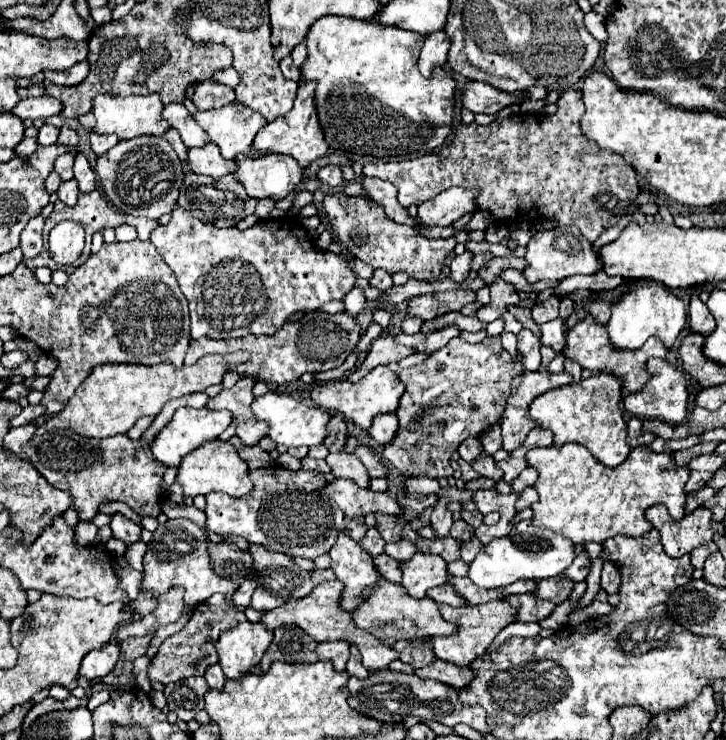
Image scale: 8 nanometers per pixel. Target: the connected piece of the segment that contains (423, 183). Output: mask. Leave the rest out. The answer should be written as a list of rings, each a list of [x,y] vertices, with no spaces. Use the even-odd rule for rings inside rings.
[[[565,90],[557,102],[557,114],[543,116],[543,114],[513,114],[503,120],[495,120],[493,124],[479,126],[477,122],[461,124],[455,130],[453,142],[439,150],[437,154],[425,154],[415,160],[398,160],[394,162],[372,162],[363,168],[365,176],[375,176],[389,180],[399,190],[399,204],[411,206],[425,200],[435,198],[443,190],[449,190],[451,186],[463,186],[463,188],[479,188],[477,206],[481,210],[487,210],[493,218],[509,218],[521,214],[529,222],[535,222],[537,218],[551,218],[557,226],[569,226],[575,224],[581,234],[595,242],[603,232],[607,222],[611,220],[611,214],[605,206],[599,206],[593,196],[595,194],[611,194],[619,200],[631,200],[639,194],[639,184],[635,170],[619,156],[617,152],[599,148],[593,140],[587,140],[579,128],[579,120],[585,112],[581,90]]]

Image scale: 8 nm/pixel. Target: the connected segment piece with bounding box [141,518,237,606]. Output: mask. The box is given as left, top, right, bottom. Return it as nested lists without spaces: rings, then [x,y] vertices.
[[[177,518],[177,520],[167,520],[165,524],[161,524],[155,532],[153,538],[147,544],[147,554],[143,558],[143,582],[141,582],[141,590],[151,590],[151,594],[157,598],[163,592],[167,592],[173,586],[183,586],[185,588],[185,604],[193,606],[193,604],[201,604],[205,602],[209,596],[213,596],[215,592],[227,594],[227,592],[235,592],[237,584],[221,578],[213,566],[211,566],[211,556],[207,552],[207,534],[193,524],[187,518]]]

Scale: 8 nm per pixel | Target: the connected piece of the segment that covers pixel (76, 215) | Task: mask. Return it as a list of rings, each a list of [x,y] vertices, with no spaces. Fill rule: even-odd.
[[[95,190],[95,192],[91,192],[91,194],[81,194],[81,198],[79,198],[79,204],[77,206],[65,206],[63,202],[57,202],[55,204],[55,208],[53,208],[53,212],[51,212],[51,216],[45,220],[45,225],[43,228],[43,244],[44,249],[39,256],[35,256],[35,258],[31,258],[29,260],[29,270],[35,270],[35,268],[39,268],[39,266],[47,266],[47,268],[51,268],[51,270],[65,270],[67,274],[71,274],[77,266],[81,266],[89,258],[91,255],[91,236],[95,234],[95,232],[101,232],[101,230],[105,230],[105,228],[117,228],[117,226],[121,226],[121,224],[131,224],[131,226],[135,226],[137,228],[137,232],[139,232],[139,238],[141,240],[149,240],[149,234],[151,234],[151,230],[157,226],[157,222],[155,220],[147,220],[147,218],[133,218],[133,216],[127,216],[127,214],[123,214],[123,212],[119,212],[119,210],[115,210],[115,208],[111,208],[107,202],[105,202],[105,198]],[[63,220],[77,220],[83,228],[85,228],[85,247],[81,256],[73,262],[73,264],[69,264],[69,266],[61,266],[61,264],[55,264],[51,258],[49,258],[48,252],[48,239],[51,228],[55,226],[55,224],[59,224],[59,222],[63,222]]]

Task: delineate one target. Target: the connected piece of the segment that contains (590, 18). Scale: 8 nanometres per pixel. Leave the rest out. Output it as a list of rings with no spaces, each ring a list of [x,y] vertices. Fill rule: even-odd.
[[[589,12],[585,14],[585,28],[593,34],[593,38],[597,38],[599,42],[607,40],[607,30],[605,30],[605,18],[601,14]]]

